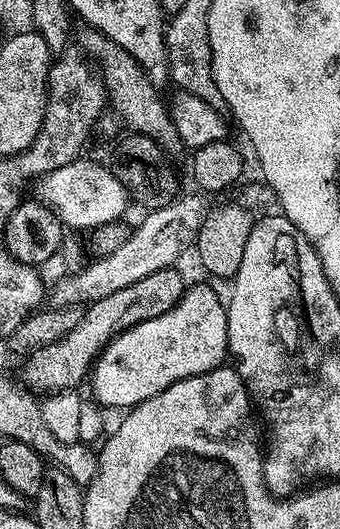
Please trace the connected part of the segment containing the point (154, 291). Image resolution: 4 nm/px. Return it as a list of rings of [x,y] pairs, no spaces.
[[[170,268],[151,272],[151,276],[143,276],[143,280],[135,284],[127,284],[127,288],[111,292],[111,296],[103,296],[103,300],[92,303],[86,309],[89,311],[74,321],[73,330],[67,332],[65,338],[59,339],[55,344],[47,344],[43,350],[28,357],[24,385],[41,396],[48,396],[58,390],[77,388],[84,378],[86,381],[98,354],[115,335],[130,330],[135,324],[143,324],[143,320],[155,320],[155,316],[171,312],[171,308],[179,304],[186,289],[187,282],[181,279],[177,268]]]

